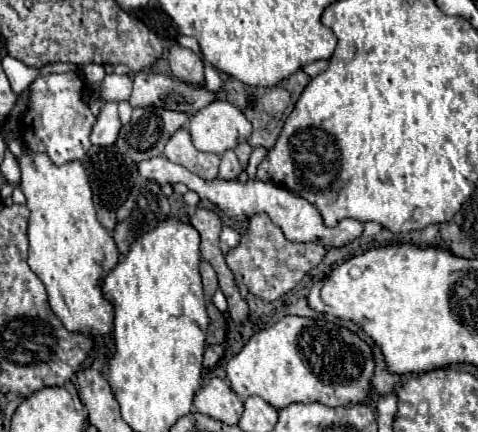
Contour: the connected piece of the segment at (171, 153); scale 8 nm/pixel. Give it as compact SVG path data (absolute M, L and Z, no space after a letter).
M186 128L176 130L176 134L168 140L164 156L170 162L180 164L180 166L188 168L190 172L194 172L206 180L212 180L218 176L220 156L218 154L204 154L204 152L196 150Z

